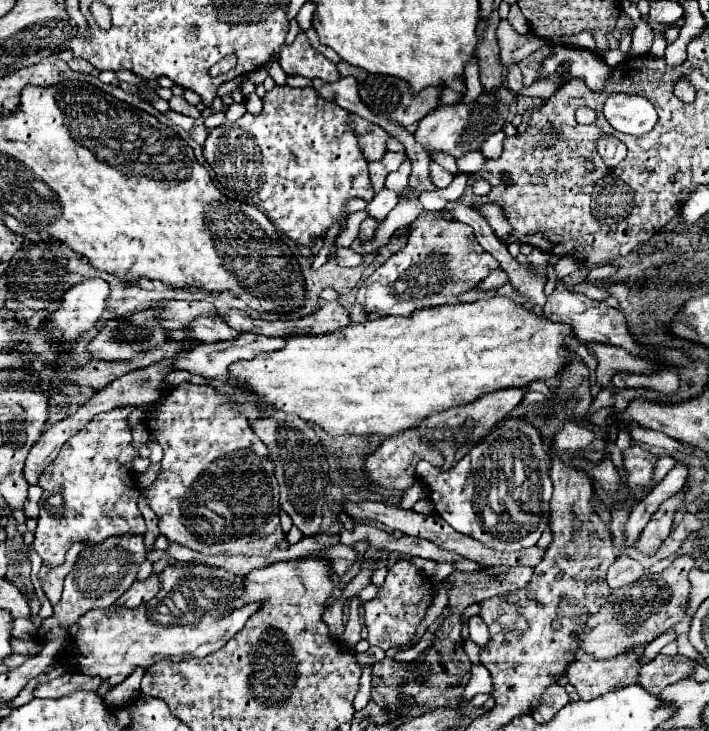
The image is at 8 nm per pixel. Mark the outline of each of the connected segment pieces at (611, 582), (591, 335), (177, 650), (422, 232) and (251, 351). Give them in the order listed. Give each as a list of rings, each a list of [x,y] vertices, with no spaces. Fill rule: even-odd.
[[[618,552],[614,564],[608,568],[606,584],[612,590],[616,590],[616,588],[622,588],[622,586],[634,584],[642,574],[644,574],[644,568],[634,558],[626,556],[624,552]]]
[[[558,284],[556,290],[548,296],[546,304],[542,306],[542,314],[548,316],[548,320],[558,322],[558,324],[568,324],[576,336],[576,340],[580,344],[610,344],[610,346],[618,346],[618,348],[626,348],[638,356],[646,356],[648,360],[654,360],[656,354],[650,350],[640,348],[634,338],[630,336],[628,328],[626,328],[626,318],[620,310],[608,306],[606,302],[596,302],[586,298],[584,294],[578,292],[568,292],[563,284]]]
[[[176,564],[174,568],[166,568],[160,574],[162,588],[150,602],[138,606],[138,608],[106,608],[106,610],[90,610],[84,614],[76,626],[76,634],[72,638],[74,654],[76,654],[76,670],[80,674],[88,676],[100,676],[102,682],[108,682],[110,686],[120,684],[126,680],[134,668],[150,668],[152,664],[160,660],[190,660],[190,658],[202,658],[206,654],[212,654],[220,650],[236,632],[242,630],[244,622],[258,610],[260,604],[248,604],[244,608],[238,608],[226,616],[222,616],[222,610],[228,608],[228,602],[238,596],[244,588],[244,576],[230,574],[222,568],[210,568],[204,564],[194,564],[192,568],[182,568]]]
[[[422,212],[414,222],[412,222],[412,234],[406,242],[406,248],[394,254],[386,264],[382,264],[358,290],[358,304],[370,312],[370,314],[396,314],[396,316],[410,316],[420,308],[434,308],[434,306],[444,306],[444,304],[456,304],[458,296],[462,292],[468,292],[476,288],[492,270],[500,268],[498,260],[492,258],[488,252],[480,248],[472,234],[472,226],[462,224],[462,222],[448,222],[442,218],[442,212]],[[376,276],[394,276],[394,284],[380,284]]]
[[[254,332],[242,334],[236,340],[198,344],[192,350],[172,360],[172,370],[186,370],[190,374],[222,380],[226,370],[236,360],[250,360],[266,350],[278,350],[284,346],[284,338],[268,338]]]

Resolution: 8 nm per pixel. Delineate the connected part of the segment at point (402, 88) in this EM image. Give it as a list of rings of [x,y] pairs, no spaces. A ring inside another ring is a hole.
[[[370,74],[370,76],[364,80],[364,84],[360,86],[360,98],[362,98],[362,102],[364,102],[374,114],[392,118],[392,120],[400,122],[402,126],[416,124],[416,122],[422,120],[426,114],[430,114],[430,112],[438,106],[440,96],[442,96],[442,86],[426,88],[426,90],[414,94],[414,92],[410,92],[408,82],[404,82],[402,78],[382,76],[382,74]]]

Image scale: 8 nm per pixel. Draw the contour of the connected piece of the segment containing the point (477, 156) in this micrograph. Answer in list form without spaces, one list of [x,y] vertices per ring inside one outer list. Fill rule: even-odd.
[[[479,150],[467,152],[463,157],[456,160],[459,174],[469,174],[478,171],[485,160]]]

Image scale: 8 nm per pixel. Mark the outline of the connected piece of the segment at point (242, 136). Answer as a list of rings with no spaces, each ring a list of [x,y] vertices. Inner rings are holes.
[[[274,86],[270,92],[266,92],[260,114],[254,116],[246,112],[240,120],[222,122],[210,130],[204,142],[204,158],[212,166],[226,198],[260,208],[276,230],[286,234],[298,246],[312,248],[318,238],[324,238],[326,230],[334,222],[344,220],[342,208],[350,198],[374,198],[368,178],[368,162],[358,148],[350,112],[340,108],[334,100],[322,98],[312,86]]]

